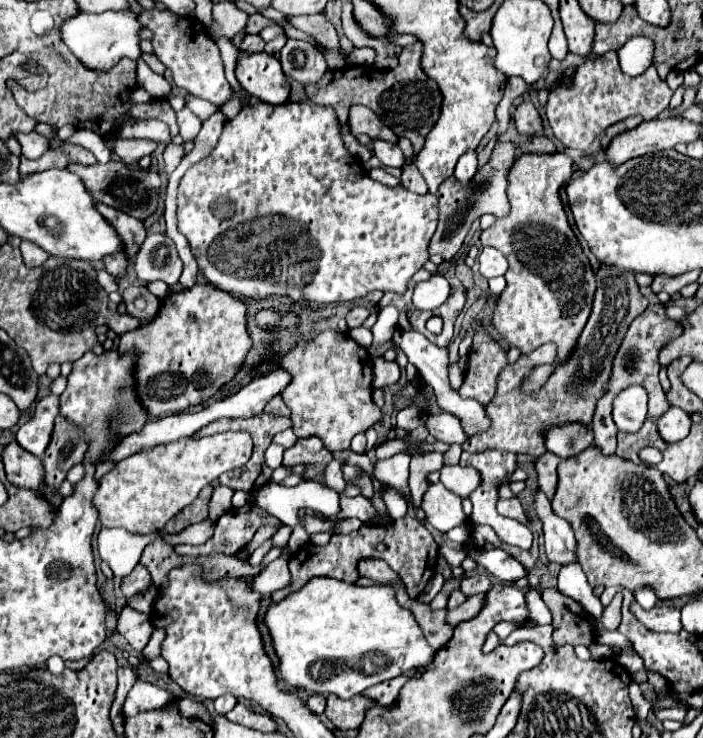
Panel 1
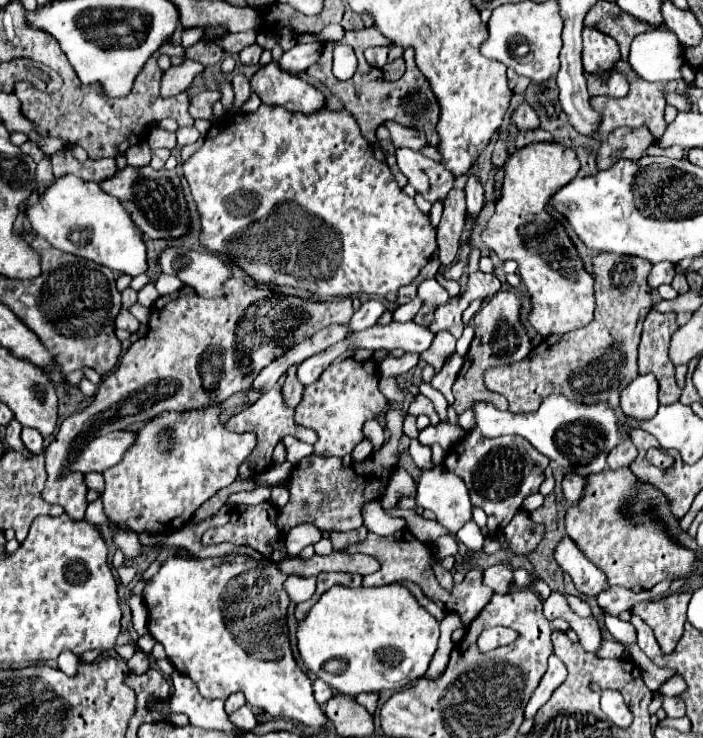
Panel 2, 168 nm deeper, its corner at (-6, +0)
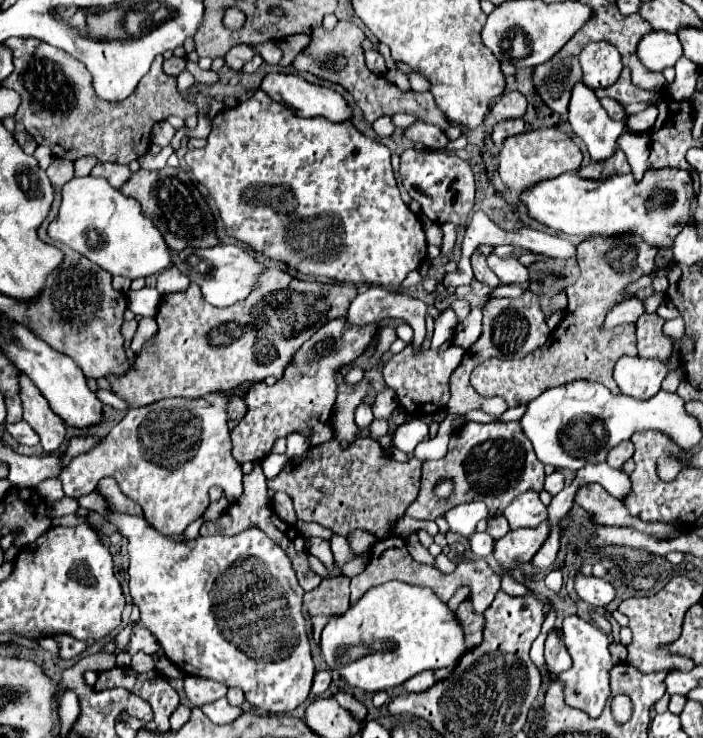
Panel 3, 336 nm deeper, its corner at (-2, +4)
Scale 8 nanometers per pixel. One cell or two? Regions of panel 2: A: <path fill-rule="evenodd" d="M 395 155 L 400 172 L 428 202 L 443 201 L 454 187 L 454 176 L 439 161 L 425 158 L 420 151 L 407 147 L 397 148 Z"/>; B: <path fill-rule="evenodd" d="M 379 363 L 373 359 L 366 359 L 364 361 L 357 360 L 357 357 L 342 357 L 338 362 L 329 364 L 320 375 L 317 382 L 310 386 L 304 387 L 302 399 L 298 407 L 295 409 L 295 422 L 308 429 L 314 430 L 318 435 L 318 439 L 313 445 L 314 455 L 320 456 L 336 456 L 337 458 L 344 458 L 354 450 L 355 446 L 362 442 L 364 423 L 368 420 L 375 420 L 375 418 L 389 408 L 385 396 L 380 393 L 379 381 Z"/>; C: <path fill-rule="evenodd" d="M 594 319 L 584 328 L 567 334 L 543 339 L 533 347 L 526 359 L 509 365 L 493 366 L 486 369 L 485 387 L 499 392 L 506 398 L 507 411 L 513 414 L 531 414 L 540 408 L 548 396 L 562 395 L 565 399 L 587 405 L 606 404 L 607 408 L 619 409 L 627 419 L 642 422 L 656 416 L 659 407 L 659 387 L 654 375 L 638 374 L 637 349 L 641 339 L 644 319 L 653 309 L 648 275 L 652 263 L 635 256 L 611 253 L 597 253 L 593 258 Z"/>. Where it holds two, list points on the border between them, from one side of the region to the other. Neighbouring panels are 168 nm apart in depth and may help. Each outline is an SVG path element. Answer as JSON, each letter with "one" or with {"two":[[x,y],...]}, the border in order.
{"A":"one","B":"one","C":{"two":[[639,375],[621,390],[618,402],[619,408]]}}

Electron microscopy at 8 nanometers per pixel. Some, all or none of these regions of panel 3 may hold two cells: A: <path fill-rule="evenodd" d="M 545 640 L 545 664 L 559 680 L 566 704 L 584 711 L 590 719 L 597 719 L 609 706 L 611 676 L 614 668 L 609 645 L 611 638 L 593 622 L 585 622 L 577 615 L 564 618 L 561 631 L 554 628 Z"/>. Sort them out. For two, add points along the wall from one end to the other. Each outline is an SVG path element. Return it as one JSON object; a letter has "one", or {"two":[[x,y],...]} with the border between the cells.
{"A":{"two":[[560,631],[559,633],[570,656],[571,663],[568,668],[556,676]]}}

